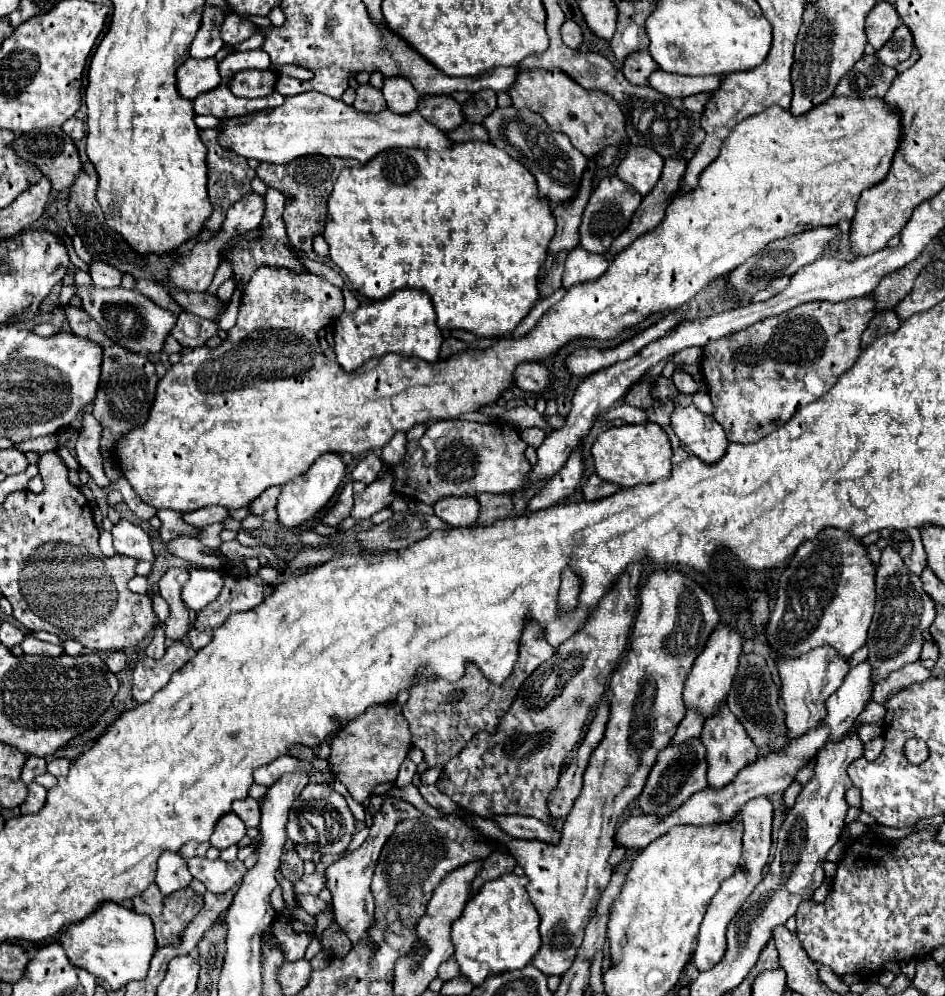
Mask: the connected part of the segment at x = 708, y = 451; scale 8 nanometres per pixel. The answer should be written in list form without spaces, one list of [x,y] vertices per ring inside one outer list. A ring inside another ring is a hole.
[[[693,405],[675,407],[671,427],[681,443],[705,463],[715,463],[725,455],[729,441],[723,427],[711,415],[697,411]]]

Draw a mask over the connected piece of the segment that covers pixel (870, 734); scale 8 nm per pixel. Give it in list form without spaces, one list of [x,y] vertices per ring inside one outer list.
[[[865,723],[861,729],[859,729],[859,737],[863,743],[871,741],[873,737],[879,737],[883,733],[883,729],[879,725],[871,725],[871,723]]]

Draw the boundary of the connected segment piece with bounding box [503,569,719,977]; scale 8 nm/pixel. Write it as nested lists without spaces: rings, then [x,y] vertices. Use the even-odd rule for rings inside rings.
[[[673,569],[651,573],[647,585],[641,591],[641,605],[633,625],[629,649],[609,681],[611,715],[605,735],[589,759],[589,765],[585,769],[583,791],[577,797],[571,813],[567,815],[559,845],[545,845],[541,841],[527,841],[527,839],[511,839],[511,835],[503,837],[503,845],[509,849],[511,855],[515,855],[517,863],[523,867],[529,879],[527,893],[541,915],[543,947],[533,957],[533,965],[539,971],[561,977],[571,967],[575,953],[583,941],[585,925],[593,919],[595,907],[599,903],[599,895],[603,893],[603,887],[607,887],[613,875],[613,867],[609,865],[607,859],[615,847],[617,819],[623,813],[623,809],[635,797],[641,795],[647,783],[647,775],[655,765],[657,753],[669,745],[671,737],[675,735],[675,727],[679,725],[679,721],[683,721],[683,715],[687,713],[683,705],[685,679],[691,671],[693,661],[703,651],[709,635],[715,631],[717,625],[719,625],[719,615],[715,611],[713,599],[703,591],[701,585],[685,577],[681,571],[673,571]]]

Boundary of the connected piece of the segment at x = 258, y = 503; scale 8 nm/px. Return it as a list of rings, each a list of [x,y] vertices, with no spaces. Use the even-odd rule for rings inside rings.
[[[269,487],[267,491],[263,491],[263,493],[249,505],[251,513],[255,513],[255,515],[263,515],[267,509],[273,509],[273,507],[277,505],[277,497],[279,497],[279,493],[281,493],[281,487]]]

